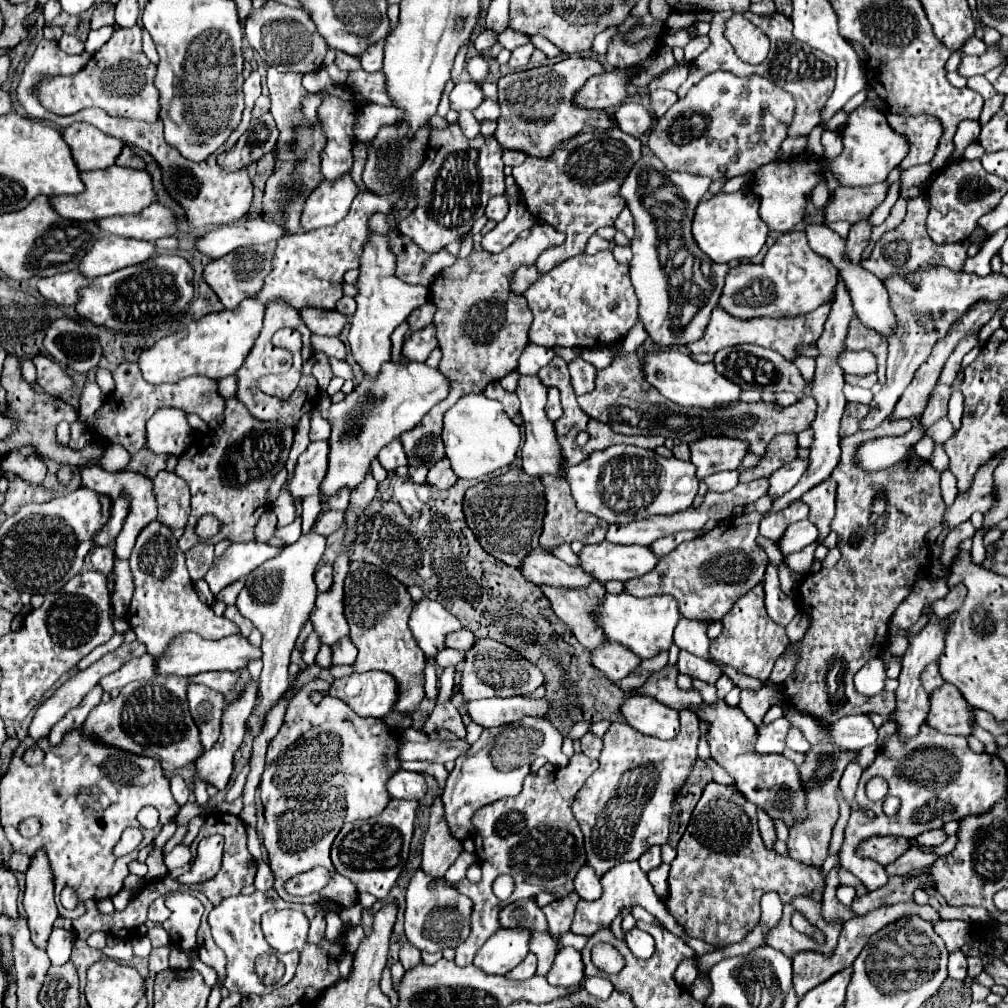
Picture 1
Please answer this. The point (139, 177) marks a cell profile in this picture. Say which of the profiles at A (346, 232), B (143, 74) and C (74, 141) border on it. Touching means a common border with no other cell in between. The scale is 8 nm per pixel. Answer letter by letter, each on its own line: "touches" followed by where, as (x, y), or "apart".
A: apart
B: apart
C: touches (99, 169)

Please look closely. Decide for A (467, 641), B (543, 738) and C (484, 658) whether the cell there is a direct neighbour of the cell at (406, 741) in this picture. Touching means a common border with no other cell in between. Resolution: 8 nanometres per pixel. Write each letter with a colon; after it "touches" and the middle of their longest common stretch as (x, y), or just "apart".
A: apart
B: touches (463, 753)
C: apart

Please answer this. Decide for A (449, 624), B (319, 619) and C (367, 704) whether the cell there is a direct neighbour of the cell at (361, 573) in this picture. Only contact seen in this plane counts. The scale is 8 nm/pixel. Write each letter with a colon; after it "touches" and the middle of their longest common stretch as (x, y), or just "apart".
A: touches (413, 635)
B: touches (343, 599)
C: touches (389, 674)

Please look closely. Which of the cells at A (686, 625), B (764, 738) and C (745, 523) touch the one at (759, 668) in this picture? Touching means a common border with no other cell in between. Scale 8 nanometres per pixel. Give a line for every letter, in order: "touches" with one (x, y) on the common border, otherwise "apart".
A: touches (708, 650)
B: apart
C: touches (739, 599)

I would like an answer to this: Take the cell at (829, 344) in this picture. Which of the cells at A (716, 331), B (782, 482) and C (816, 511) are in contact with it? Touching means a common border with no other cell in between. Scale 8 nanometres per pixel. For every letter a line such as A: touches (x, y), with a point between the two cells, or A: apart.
A: touches (824, 322)
B: touches (797, 483)
C: touches (814, 486)

